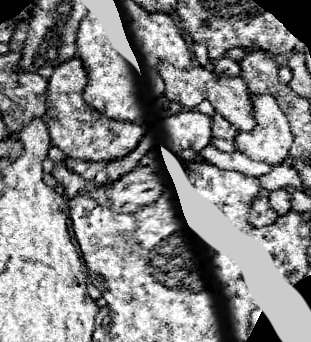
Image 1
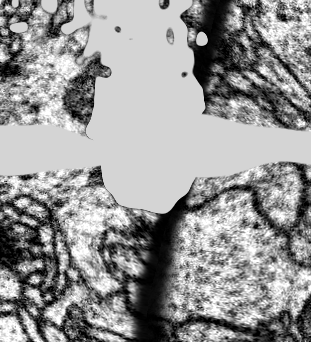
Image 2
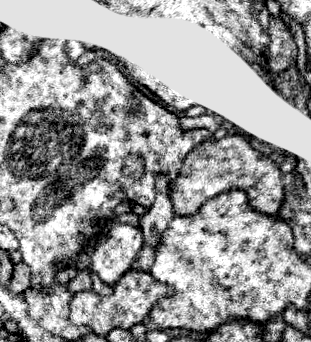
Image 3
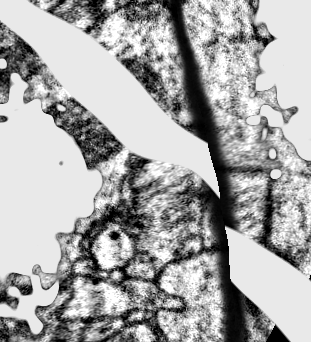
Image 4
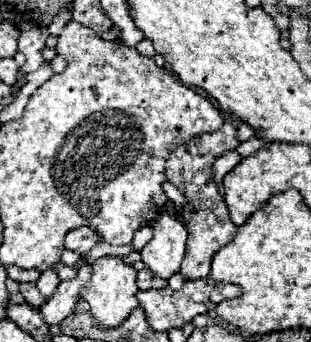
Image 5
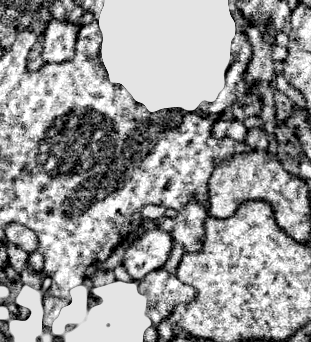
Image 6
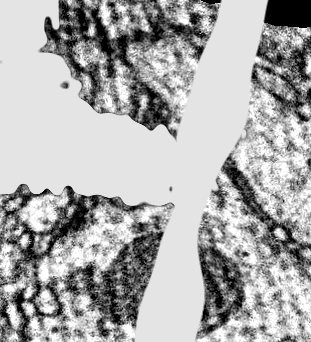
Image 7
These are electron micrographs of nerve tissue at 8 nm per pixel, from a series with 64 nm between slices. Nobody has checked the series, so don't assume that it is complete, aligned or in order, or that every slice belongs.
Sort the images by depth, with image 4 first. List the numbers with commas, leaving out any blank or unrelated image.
4, 5, 7, 1, 3, 6, 2

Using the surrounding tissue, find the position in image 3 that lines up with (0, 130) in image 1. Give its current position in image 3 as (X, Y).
(300, 67)

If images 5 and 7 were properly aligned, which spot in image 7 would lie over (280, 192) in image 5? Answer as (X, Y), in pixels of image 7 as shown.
(94, 96)

